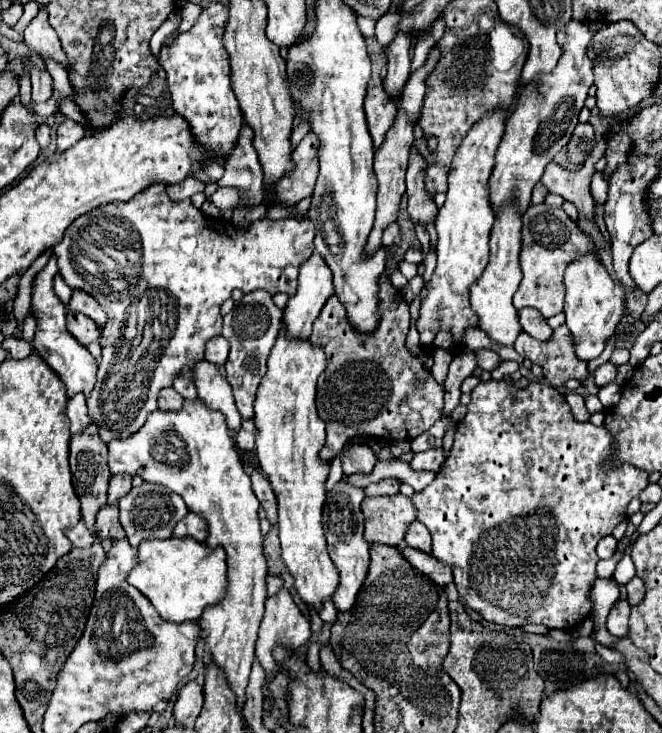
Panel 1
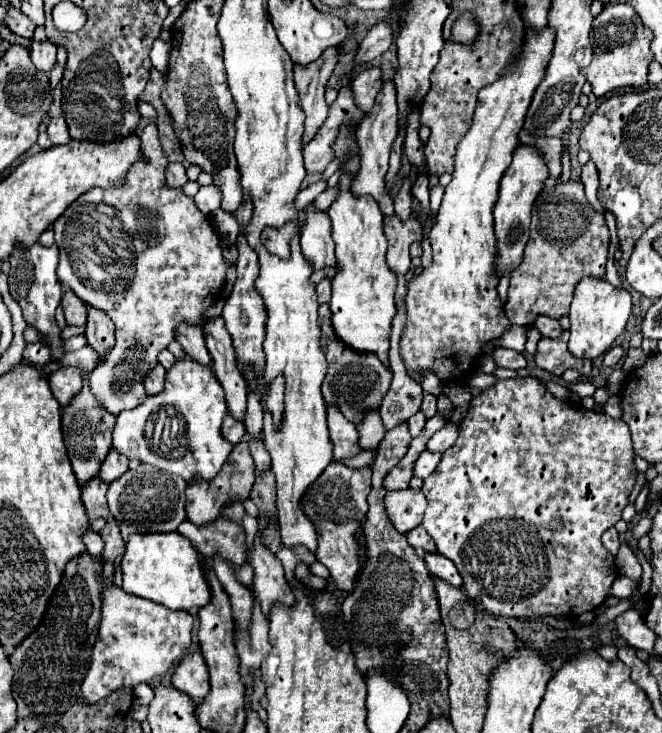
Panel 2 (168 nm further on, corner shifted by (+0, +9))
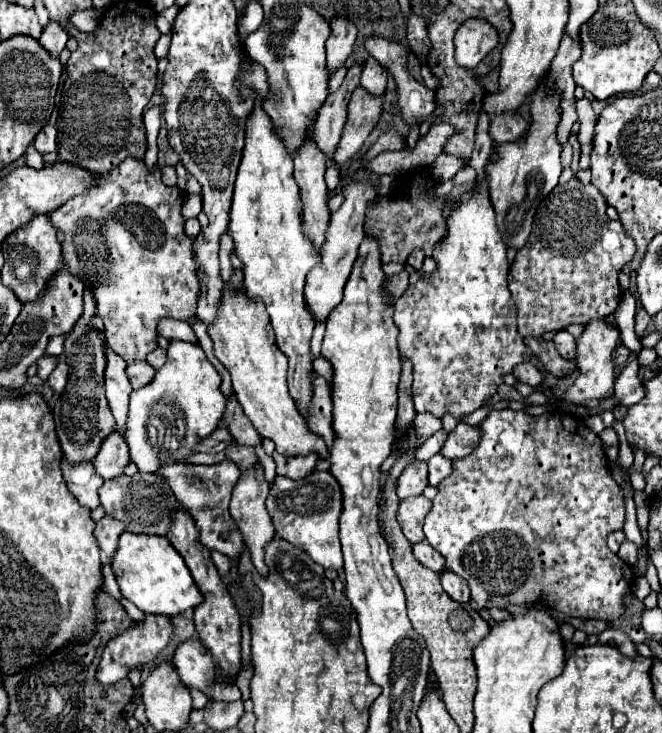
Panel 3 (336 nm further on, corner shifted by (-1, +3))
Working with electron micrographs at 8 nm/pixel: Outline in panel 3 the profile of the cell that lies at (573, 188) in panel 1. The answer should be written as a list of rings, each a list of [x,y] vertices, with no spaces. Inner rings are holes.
[[[500,115],[490,123],[490,135],[496,139],[496,143],[506,143],[506,141],[520,141],[526,137],[530,129],[530,123],[522,115]]]

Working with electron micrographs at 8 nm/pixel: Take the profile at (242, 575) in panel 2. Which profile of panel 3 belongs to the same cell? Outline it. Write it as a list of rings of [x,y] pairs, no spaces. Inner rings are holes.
[[[213,550],[213,551],[211,551],[211,553],[213,553],[213,554],[211,554],[211,557],[214,562],[214,565],[216,566],[216,568],[218,570],[219,575],[222,578],[228,576],[230,567],[231,567],[230,559],[218,551]]]

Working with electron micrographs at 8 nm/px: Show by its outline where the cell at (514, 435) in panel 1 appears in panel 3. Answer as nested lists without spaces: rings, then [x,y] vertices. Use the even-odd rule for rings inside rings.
[[[492,409],[488,417],[478,425],[480,429],[480,443],[476,449],[460,459],[454,459],[452,475],[444,479],[436,489],[436,497],[432,499],[432,509],[424,519],[424,533],[428,543],[446,559],[446,569],[460,575],[472,591],[472,599],[480,609],[490,609],[490,607],[508,607],[508,605],[534,605],[534,603],[544,603],[550,605],[550,609],[556,609],[558,613],[566,617],[580,617],[580,619],[604,619],[604,621],[614,621],[618,615],[622,615],[624,605],[622,605],[622,595],[626,593],[626,587],[632,579],[632,567],[624,563],[618,555],[608,551],[606,537],[612,531],[620,531],[624,525],[624,493],[620,485],[614,481],[610,473],[610,463],[608,457],[604,455],[604,445],[602,439],[586,427],[586,423],[570,413],[544,413],[544,415],[528,415],[526,411],[514,411],[514,409]]]

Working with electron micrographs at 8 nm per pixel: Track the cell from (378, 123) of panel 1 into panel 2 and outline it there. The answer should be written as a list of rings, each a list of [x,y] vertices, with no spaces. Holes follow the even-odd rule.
[[[369,67],[365,71],[361,71],[353,81],[351,81],[351,89],[355,93],[355,103],[369,113],[373,109],[375,97],[381,89],[383,81],[381,81],[381,69],[379,67]]]

